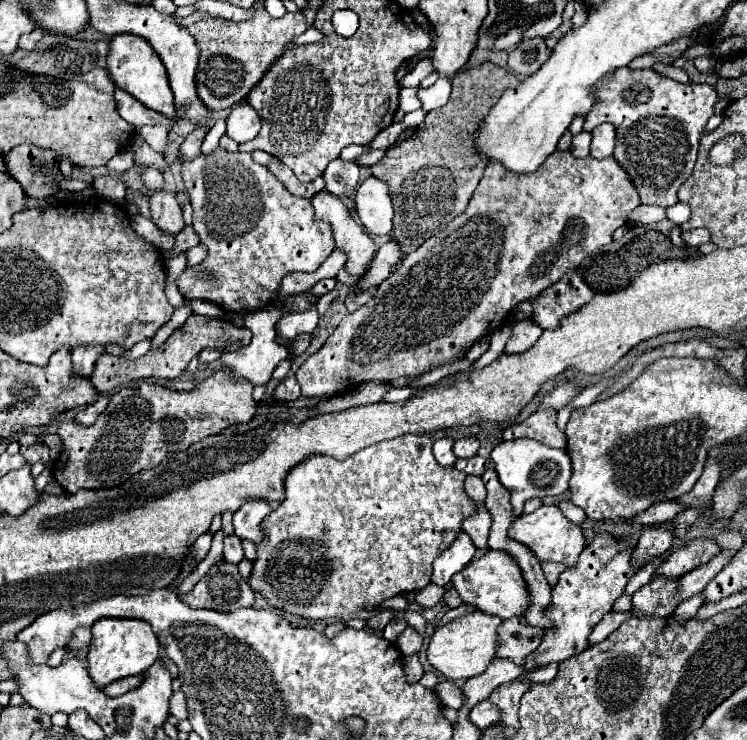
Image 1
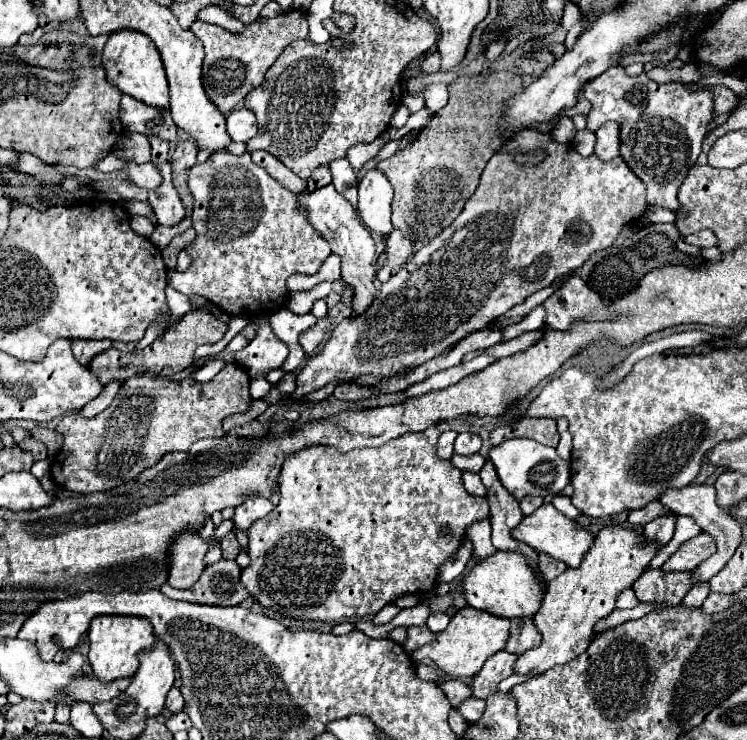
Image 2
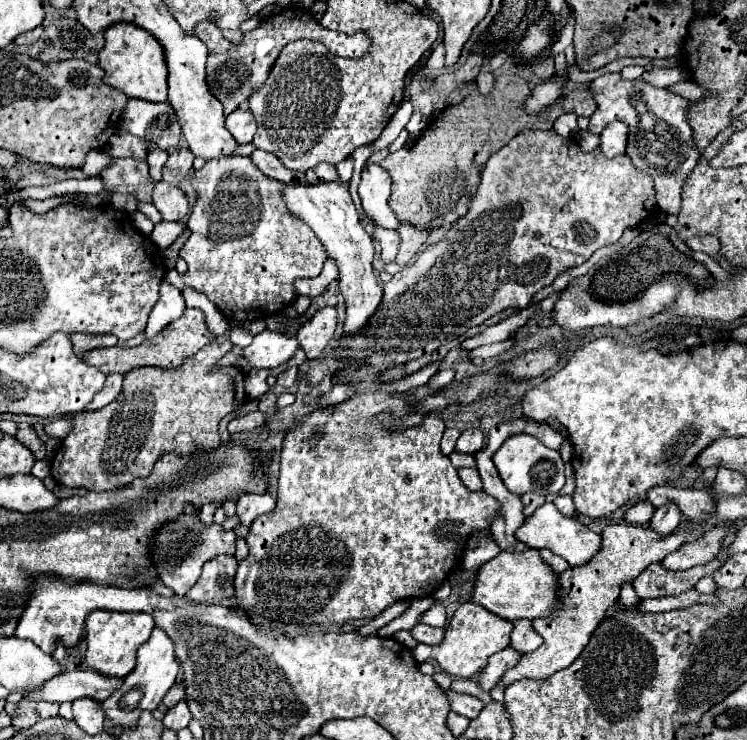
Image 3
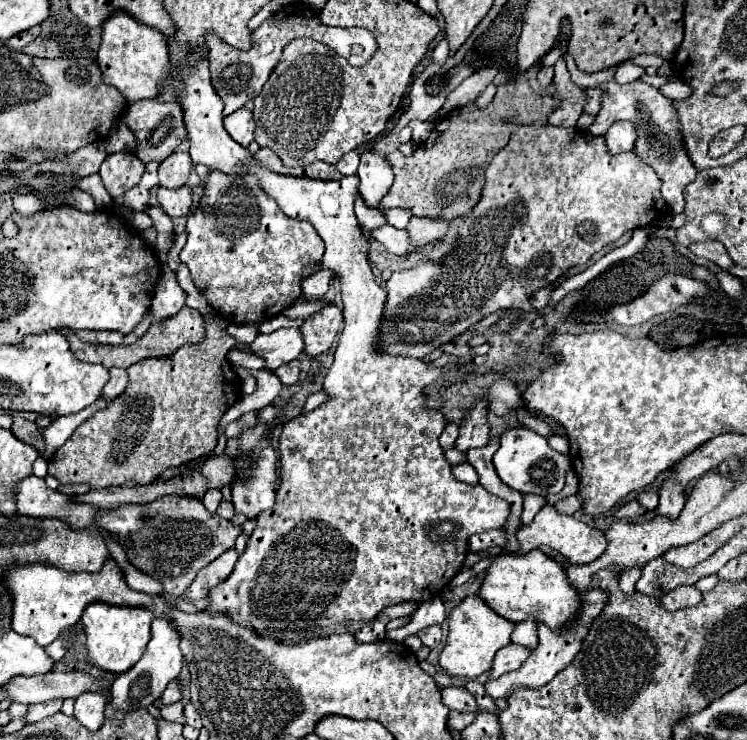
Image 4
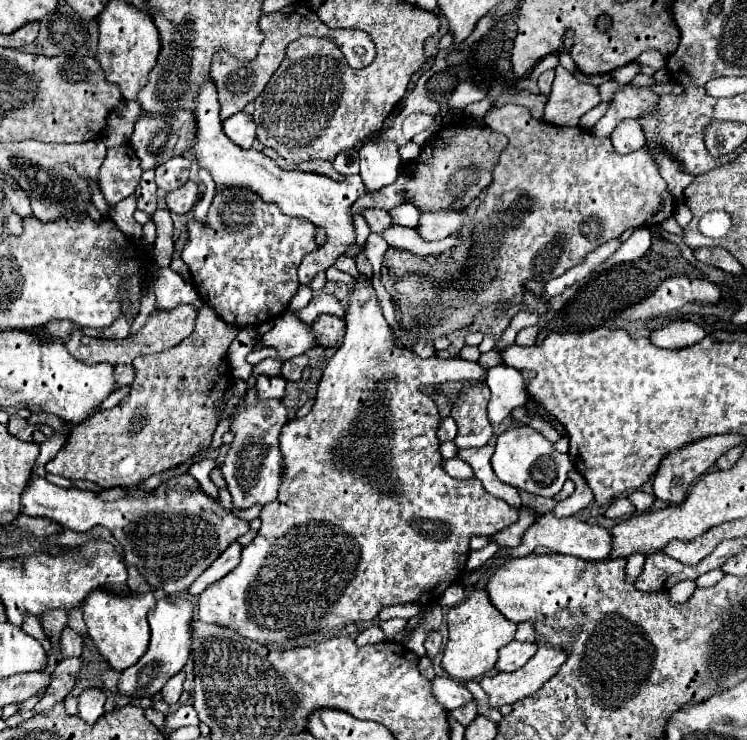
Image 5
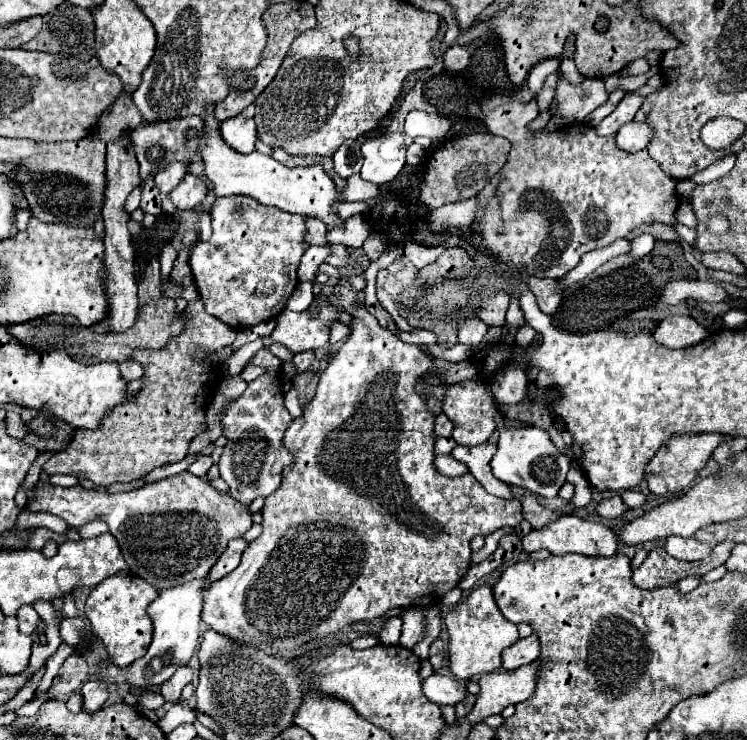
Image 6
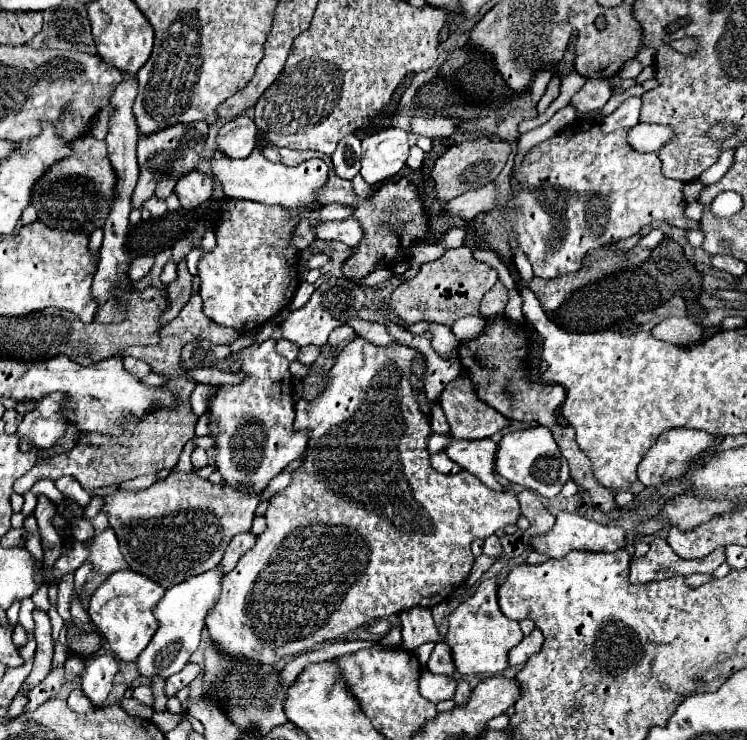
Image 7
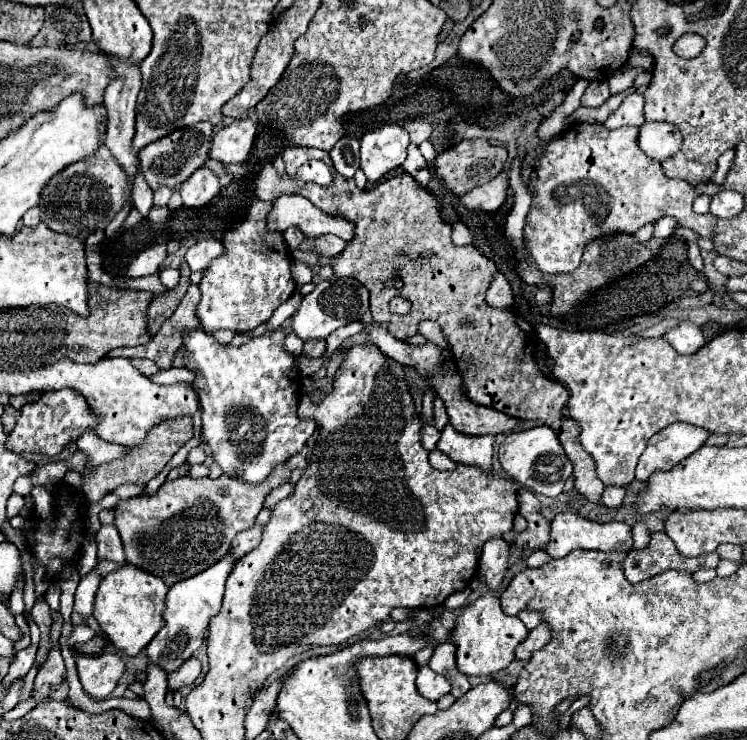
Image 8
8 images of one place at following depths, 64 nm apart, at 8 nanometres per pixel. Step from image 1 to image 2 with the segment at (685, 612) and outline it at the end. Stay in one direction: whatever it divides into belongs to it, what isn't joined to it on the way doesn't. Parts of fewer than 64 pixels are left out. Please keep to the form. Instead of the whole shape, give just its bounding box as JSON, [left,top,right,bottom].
[682,584,710,608]

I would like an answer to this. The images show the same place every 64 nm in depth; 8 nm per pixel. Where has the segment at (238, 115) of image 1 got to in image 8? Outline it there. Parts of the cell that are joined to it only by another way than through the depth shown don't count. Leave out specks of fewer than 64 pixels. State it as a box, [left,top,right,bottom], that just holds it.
[210,118,256,164]

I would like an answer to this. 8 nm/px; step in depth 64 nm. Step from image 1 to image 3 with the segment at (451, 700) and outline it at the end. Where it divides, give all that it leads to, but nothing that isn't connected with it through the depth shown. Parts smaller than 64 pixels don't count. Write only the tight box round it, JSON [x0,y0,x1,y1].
[448,680,492,704]

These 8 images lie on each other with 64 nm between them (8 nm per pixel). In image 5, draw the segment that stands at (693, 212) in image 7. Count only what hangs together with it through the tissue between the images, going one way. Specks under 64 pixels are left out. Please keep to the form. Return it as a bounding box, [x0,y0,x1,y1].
[674,204,692,228]

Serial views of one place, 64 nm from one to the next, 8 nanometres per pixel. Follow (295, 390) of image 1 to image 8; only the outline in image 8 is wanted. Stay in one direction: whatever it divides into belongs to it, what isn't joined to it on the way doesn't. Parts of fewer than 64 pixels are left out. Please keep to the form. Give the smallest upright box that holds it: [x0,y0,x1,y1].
[302,342,326,358]

